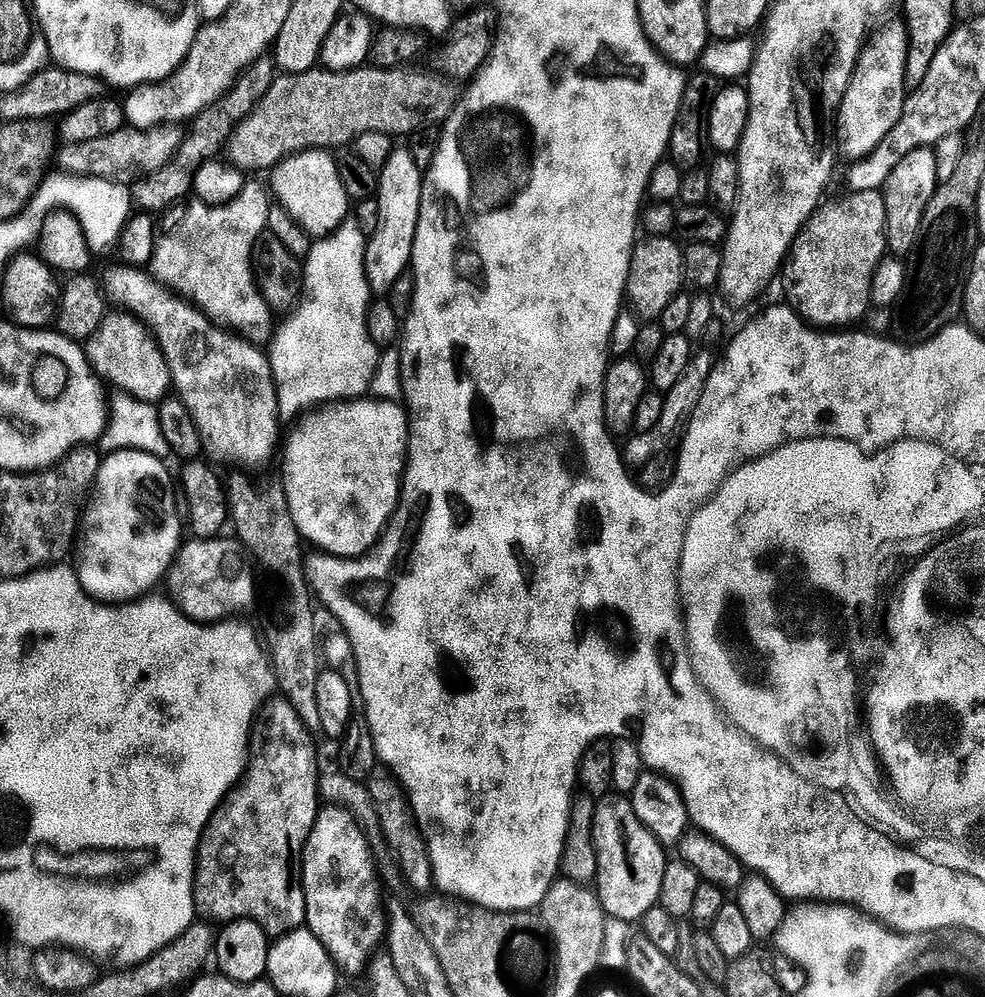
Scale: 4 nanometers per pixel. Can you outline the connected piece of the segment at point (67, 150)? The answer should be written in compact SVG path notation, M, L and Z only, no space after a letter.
M160 124L150 129L125 126L114 134L94 142L63 145L57 163L65 173L75 176L92 176L120 185L133 185L144 176L156 173L172 160L185 138L185 131L176 124Z

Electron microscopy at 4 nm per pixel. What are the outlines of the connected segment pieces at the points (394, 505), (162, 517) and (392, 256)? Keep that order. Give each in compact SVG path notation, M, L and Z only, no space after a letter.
M357 398L355 400L346 400L343 402L328 402L325 403L323 406L317 407L315 410L309 411L309 416L305 418L304 421L301 422L300 425L297 426L296 429L293 430L292 433L287 433L286 436L286 443L283 445L282 448L282 456L284 452L284 483L282 483L282 489L285 494L285 498L289 502L289 510L290 514L293 515L294 522L297 524L297 530L300 531L301 537L305 541L308 540L312 544L317 544L319 551L321 553L327 554L329 557L332 558L363 558L368 555L369 552L372 551L373 548L377 547L380 543L380 537L384 535L386 529L389 527L390 521L392 519L392 515L396 513L397 508L400 506L400 486L404 479L404 469L405 469L405 461L403 459L403 443L404 443L404 420L403 416L400 415L400 412L397 411L397 408L392 407L392 402L388 400L375 400L372 398Z
M137 451L113 452L101 459L94 485L96 504L89 503L83 513L74 561L80 584L93 600L131 602L149 595L151 536L184 527L175 503L174 478L165 465L163 459Z
M397 147L390 158L379 169L380 185L376 188L376 229L368 236L368 249L364 259L364 269L373 297L384 298L391 293L395 283L403 272L409 271L414 250L414 238L418 234L418 218L422 210L422 190L424 189L424 172L416 165L416 160L406 149Z

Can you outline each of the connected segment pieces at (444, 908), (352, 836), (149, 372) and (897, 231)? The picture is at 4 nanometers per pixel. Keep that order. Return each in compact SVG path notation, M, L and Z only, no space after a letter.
M440 892L423 898L422 908L415 909L413 917L421 934L434 949L446 978L496 978L496 956L508 932L518 928L538 932L542 926L539 915L533 911L494 911Z
M321 807L319 814L316 815L314 830L304 847L302 879L308 919L306 927L314 938L318 938L318 942L322 942L327 959L334 961L341 973L349 972L350 975L356 976L369 967L373 957L381 951L385 943L388 935L386 896L382 891L376 859L372 856L371 846L368 845L359 822L347 808L329 807Z
M116 310L113 316L112 313L105 315L99 330L87 340L86 351L101 381L137 396L144 401L141 403L158 404L169 395L172 374L165 354L148 328L127 311Z
M932 148L910 150L910 154L906 154L906 158L902 158L898 166L894 166L894 174L890 174L890 178L882 184L886 206L886 238L891 255L904 258L916 247L922 214L926 214L926 206L930 206L930 198L934 198L934 190L942 176L934 153Z

